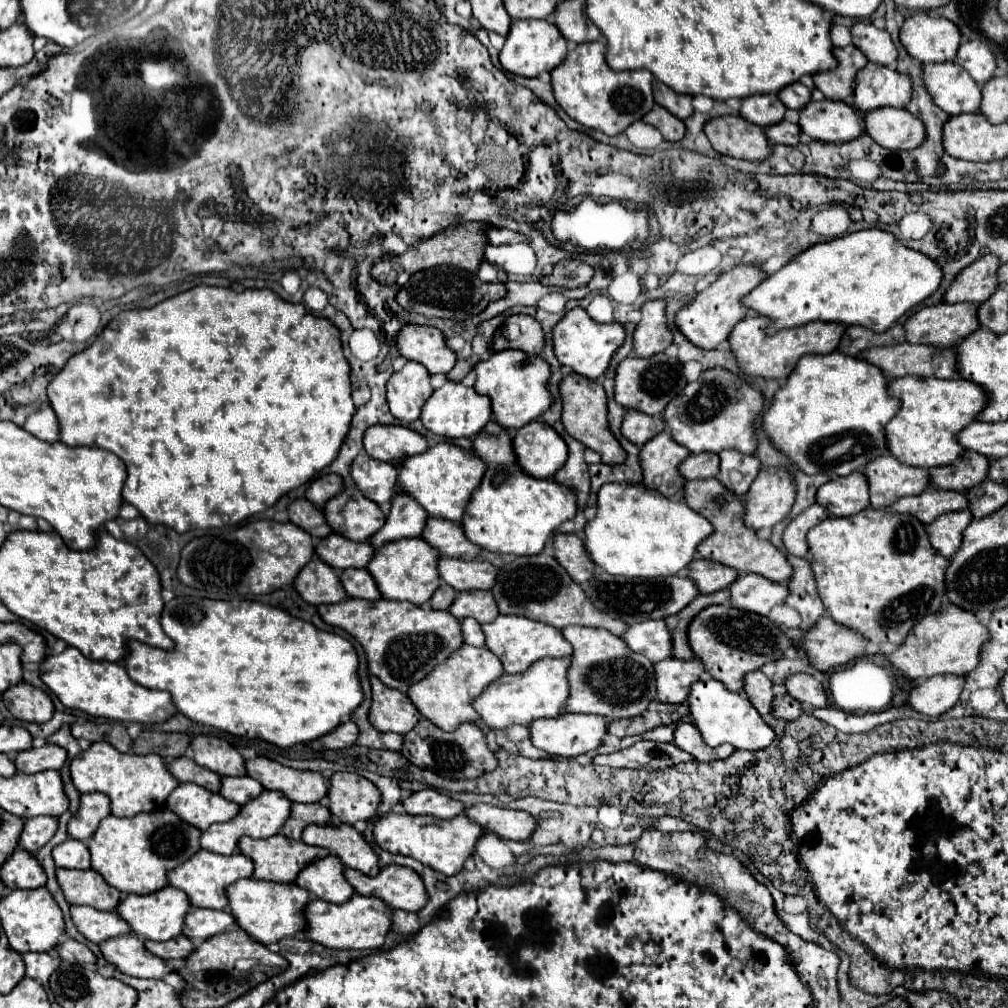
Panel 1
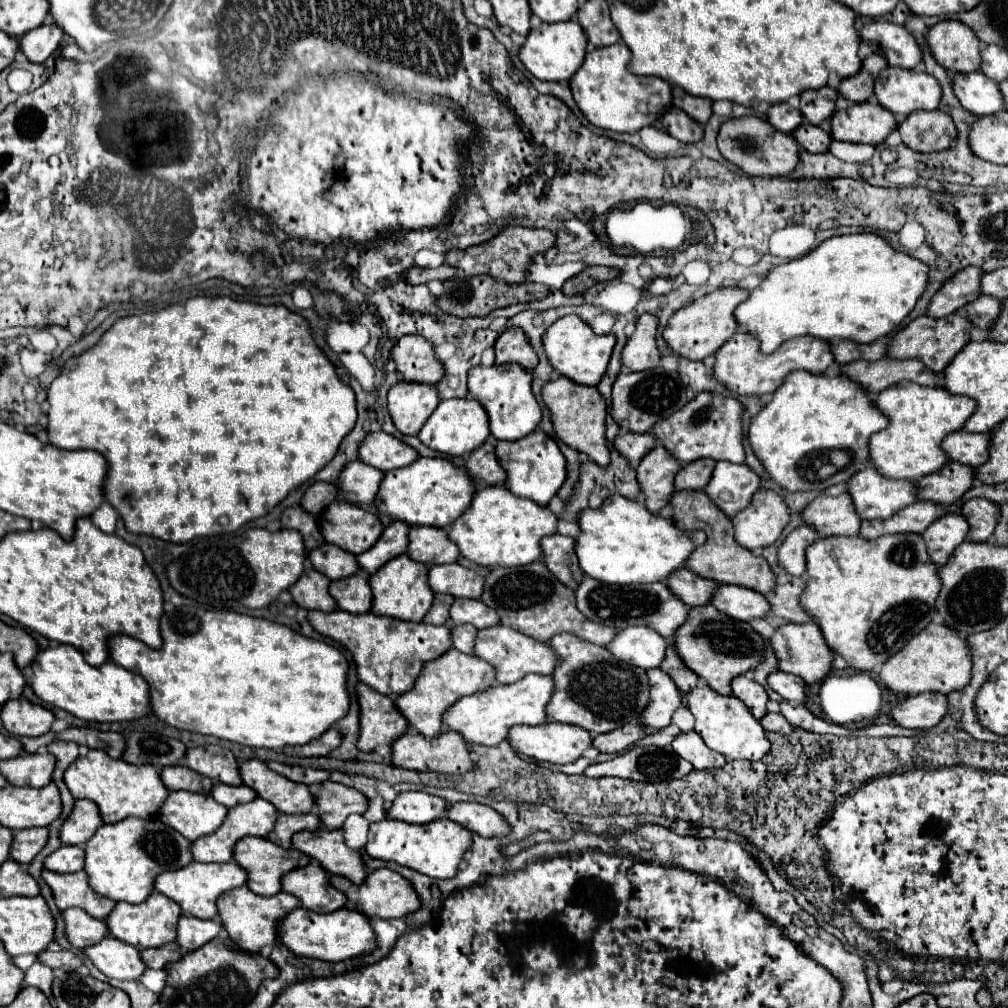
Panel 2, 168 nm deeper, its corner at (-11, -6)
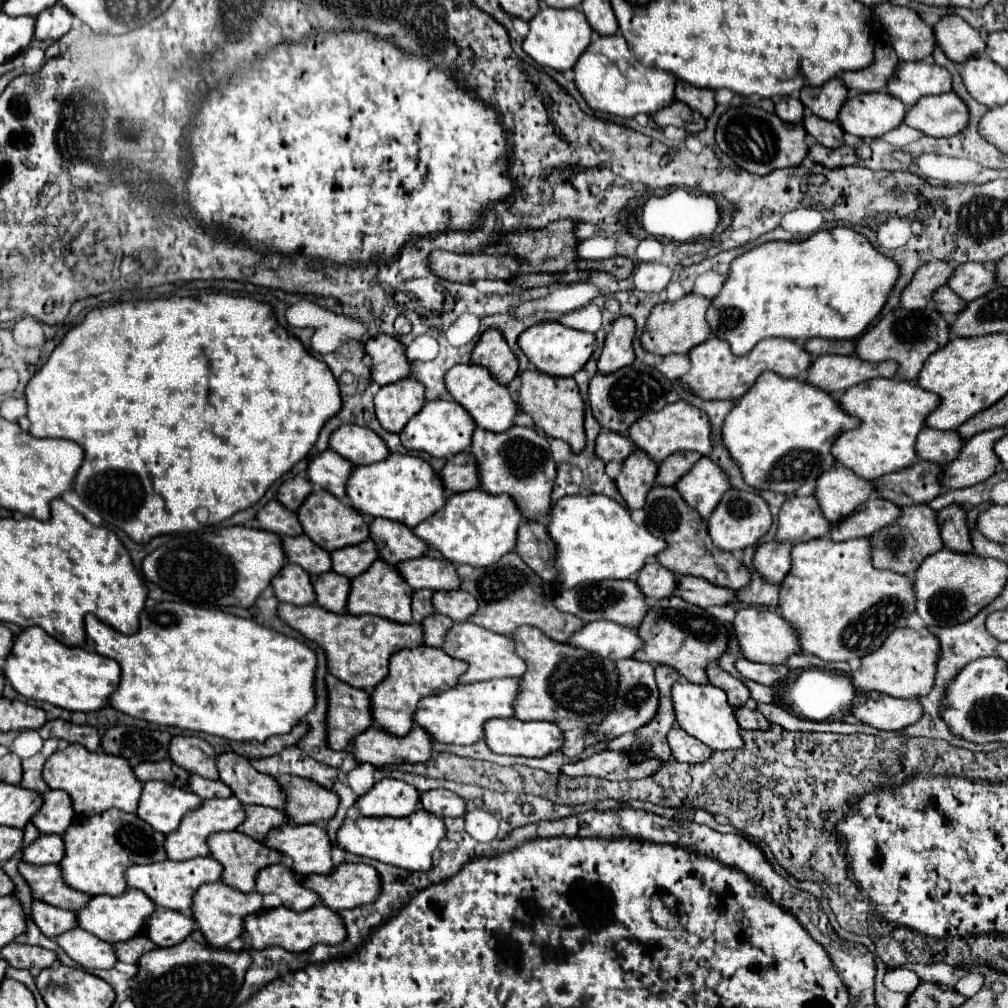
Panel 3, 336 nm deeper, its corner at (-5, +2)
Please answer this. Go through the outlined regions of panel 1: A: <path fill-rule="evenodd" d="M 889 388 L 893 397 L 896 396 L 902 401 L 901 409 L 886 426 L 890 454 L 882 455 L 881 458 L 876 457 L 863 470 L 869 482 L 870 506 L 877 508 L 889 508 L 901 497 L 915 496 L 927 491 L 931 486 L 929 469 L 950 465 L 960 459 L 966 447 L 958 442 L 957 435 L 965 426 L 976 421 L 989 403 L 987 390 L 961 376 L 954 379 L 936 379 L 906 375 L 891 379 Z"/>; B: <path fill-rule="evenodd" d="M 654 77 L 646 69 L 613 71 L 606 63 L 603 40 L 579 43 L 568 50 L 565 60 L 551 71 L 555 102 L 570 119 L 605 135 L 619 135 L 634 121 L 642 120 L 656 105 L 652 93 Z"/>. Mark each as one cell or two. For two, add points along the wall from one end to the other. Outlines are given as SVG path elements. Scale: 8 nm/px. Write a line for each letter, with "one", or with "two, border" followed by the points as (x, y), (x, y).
A: two, border (889, 454), (894, 455), (905, 463), (913, 466), (922, 466), (928, 470)
B: one

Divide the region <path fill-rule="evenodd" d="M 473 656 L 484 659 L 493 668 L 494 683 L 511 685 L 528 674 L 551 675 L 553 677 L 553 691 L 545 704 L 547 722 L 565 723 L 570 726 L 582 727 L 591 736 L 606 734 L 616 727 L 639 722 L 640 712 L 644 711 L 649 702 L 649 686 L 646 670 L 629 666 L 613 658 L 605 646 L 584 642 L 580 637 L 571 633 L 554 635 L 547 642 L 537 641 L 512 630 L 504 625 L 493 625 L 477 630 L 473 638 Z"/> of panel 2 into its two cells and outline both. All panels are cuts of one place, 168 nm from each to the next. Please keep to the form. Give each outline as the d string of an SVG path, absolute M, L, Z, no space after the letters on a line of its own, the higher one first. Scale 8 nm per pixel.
M499 624L477 630L473 638L473 656L489 663L493 668L494 683L500 685L511 685L528 674L551 675L557 662L547 642L537 641Z
M571 633L554 635L547 644L557 660L551 671L552 695L545 704L547 722L582 727L591 736L639 722L640 712L649 702L646 670L629 666L613 658L605 646L584 642Z

